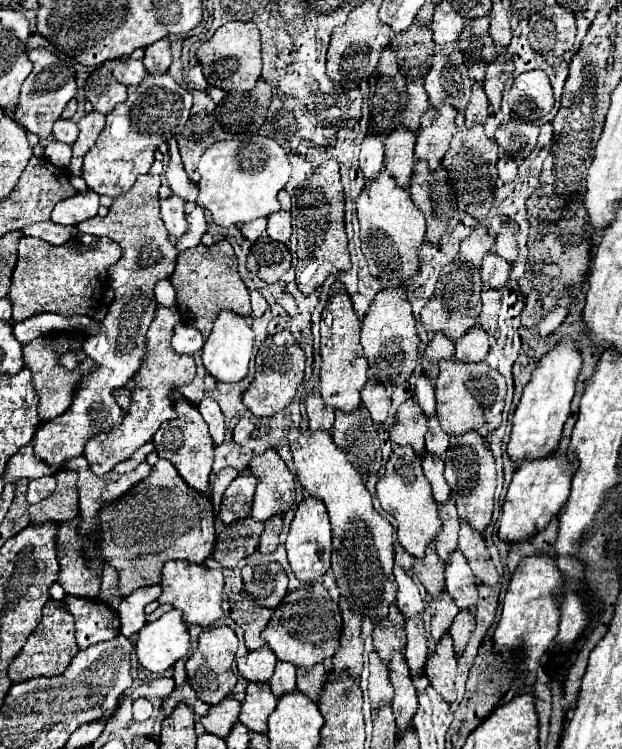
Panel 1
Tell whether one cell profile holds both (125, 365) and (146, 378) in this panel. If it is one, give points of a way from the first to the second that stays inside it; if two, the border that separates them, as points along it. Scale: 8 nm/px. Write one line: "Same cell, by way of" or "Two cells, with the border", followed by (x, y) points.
Two cells, with the border (130, 385), (147, 356), (147, 333), (151, 323), (155, 320), (159, 305)

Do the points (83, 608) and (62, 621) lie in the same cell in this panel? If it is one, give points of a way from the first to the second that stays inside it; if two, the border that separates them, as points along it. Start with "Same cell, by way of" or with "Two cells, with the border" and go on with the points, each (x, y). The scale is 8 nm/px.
Two cells, with the border (68, 596), (65, 607), (72, 613), (72, 616), (75, 617), (75, 637), (78, 646), (80, 647), (80, 650)

